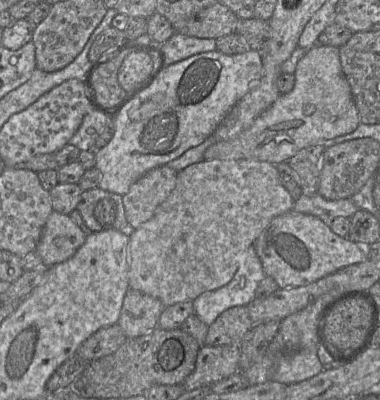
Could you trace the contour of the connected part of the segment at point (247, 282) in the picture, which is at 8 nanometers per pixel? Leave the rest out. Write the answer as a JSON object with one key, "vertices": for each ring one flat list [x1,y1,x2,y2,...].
{"vertices":[[249,247,240,254,237,271,227,285,204,292,192,301,194,314,209,326,225,310,247,306,255,299,255,290,265,276,254,247]]}

